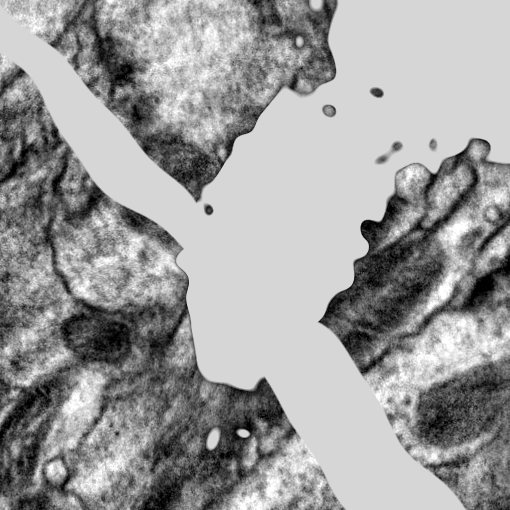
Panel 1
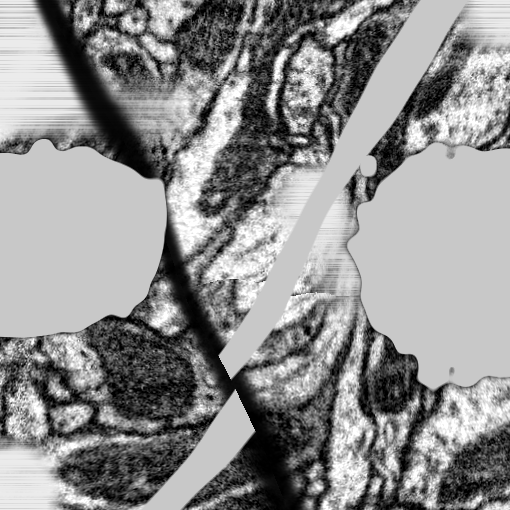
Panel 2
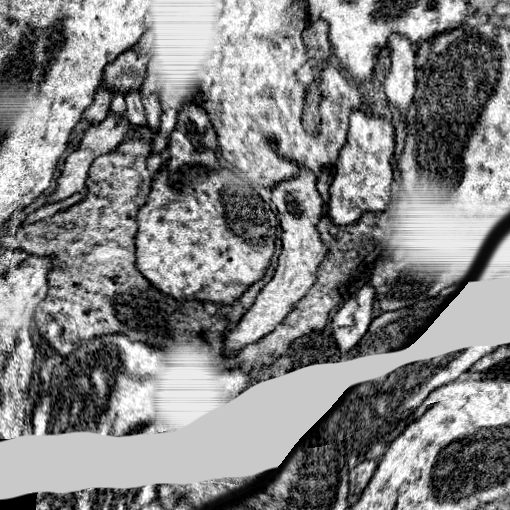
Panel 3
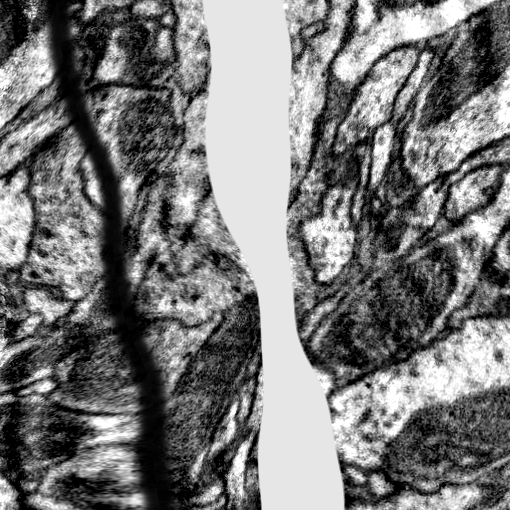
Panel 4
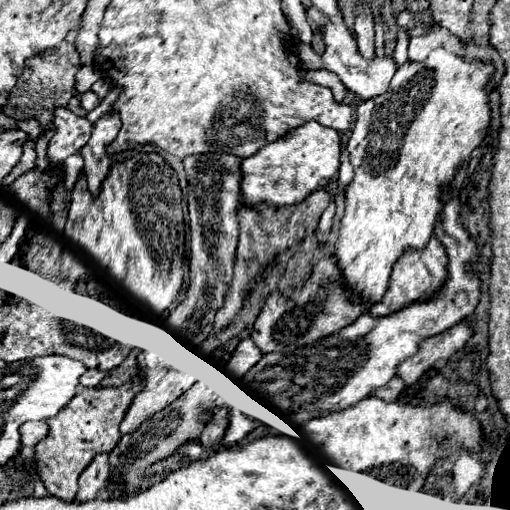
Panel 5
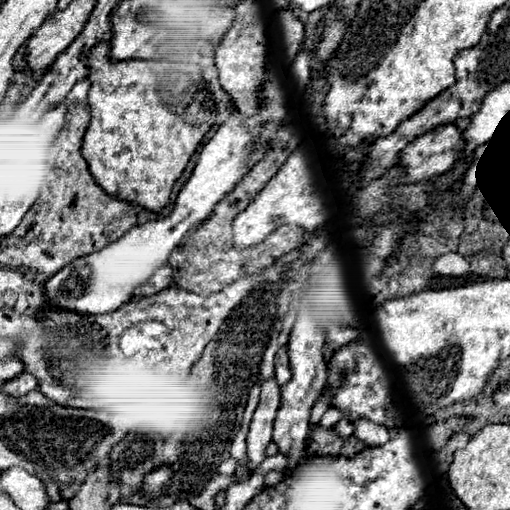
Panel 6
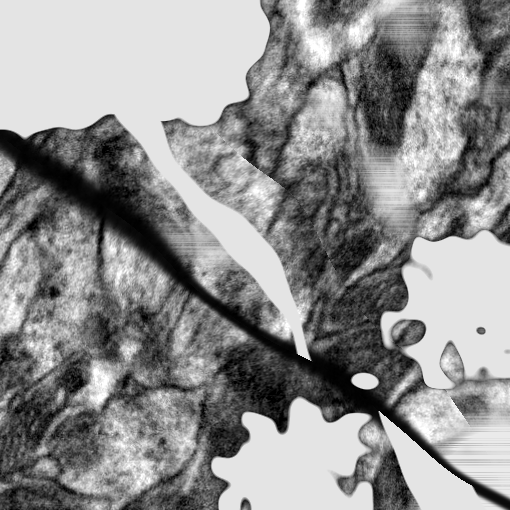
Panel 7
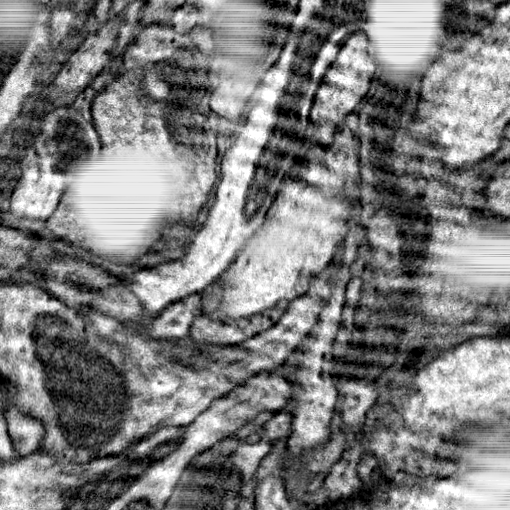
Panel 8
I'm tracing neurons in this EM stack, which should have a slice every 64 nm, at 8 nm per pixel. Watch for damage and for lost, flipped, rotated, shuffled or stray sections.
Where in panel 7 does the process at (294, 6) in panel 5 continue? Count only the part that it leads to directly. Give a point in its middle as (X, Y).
(321, 35)

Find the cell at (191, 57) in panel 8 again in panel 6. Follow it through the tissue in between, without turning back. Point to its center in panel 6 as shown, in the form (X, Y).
(150, 27)

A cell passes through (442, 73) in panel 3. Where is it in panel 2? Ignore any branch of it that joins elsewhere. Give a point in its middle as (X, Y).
(496, 51)

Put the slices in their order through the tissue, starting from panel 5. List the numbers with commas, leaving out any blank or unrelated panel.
5, 1, 3, 7, 4, 6, 2, 8

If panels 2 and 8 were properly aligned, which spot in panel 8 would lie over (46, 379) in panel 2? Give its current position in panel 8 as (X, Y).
(1, 393)

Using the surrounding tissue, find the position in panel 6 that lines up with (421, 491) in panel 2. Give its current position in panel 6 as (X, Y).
(375, 396)

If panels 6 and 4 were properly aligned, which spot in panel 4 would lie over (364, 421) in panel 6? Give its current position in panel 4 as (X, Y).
(369, 463)

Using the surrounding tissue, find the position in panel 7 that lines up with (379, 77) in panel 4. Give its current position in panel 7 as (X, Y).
(314, 103)

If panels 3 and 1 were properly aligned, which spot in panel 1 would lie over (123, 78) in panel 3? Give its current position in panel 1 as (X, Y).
(21, 100)

